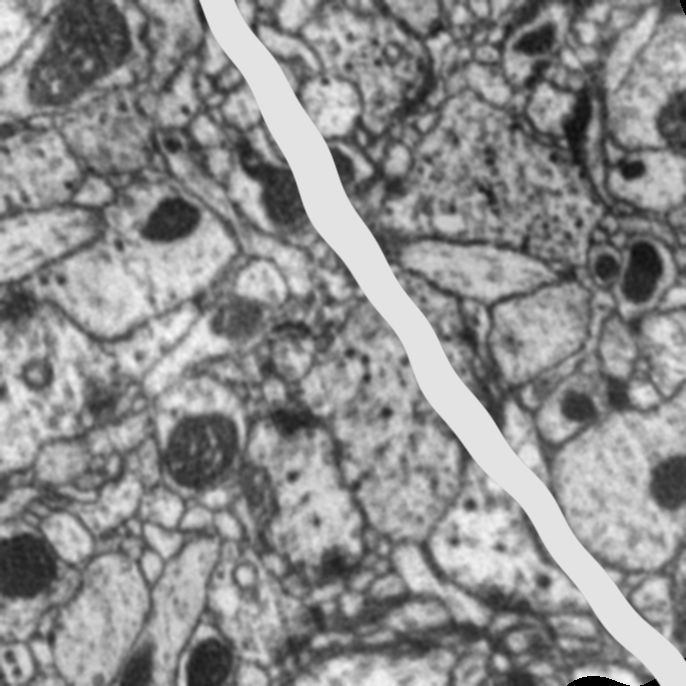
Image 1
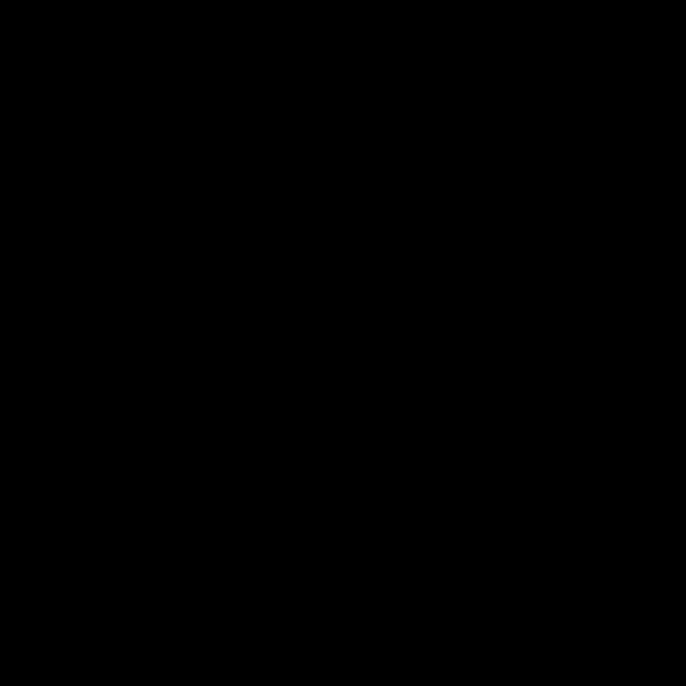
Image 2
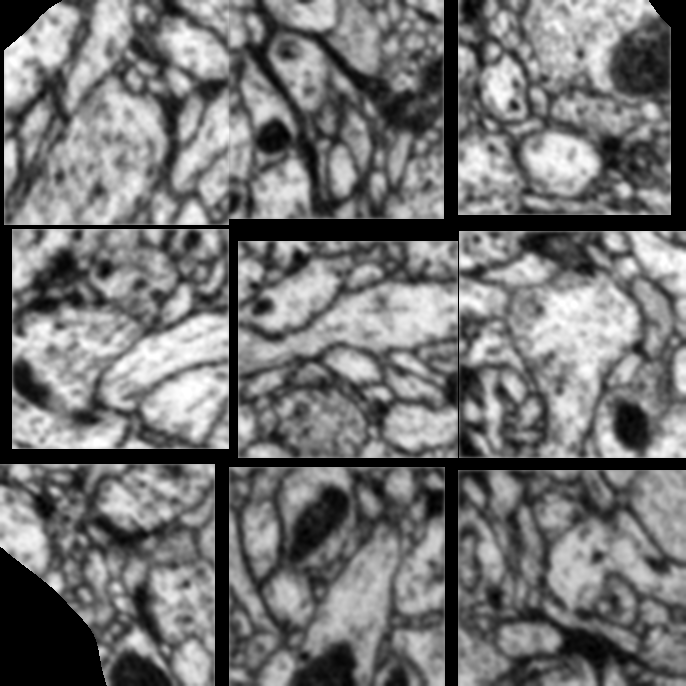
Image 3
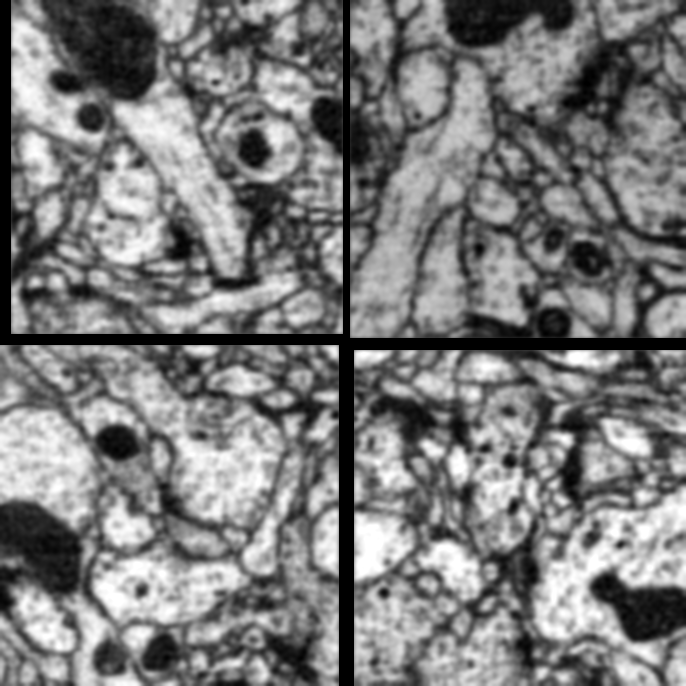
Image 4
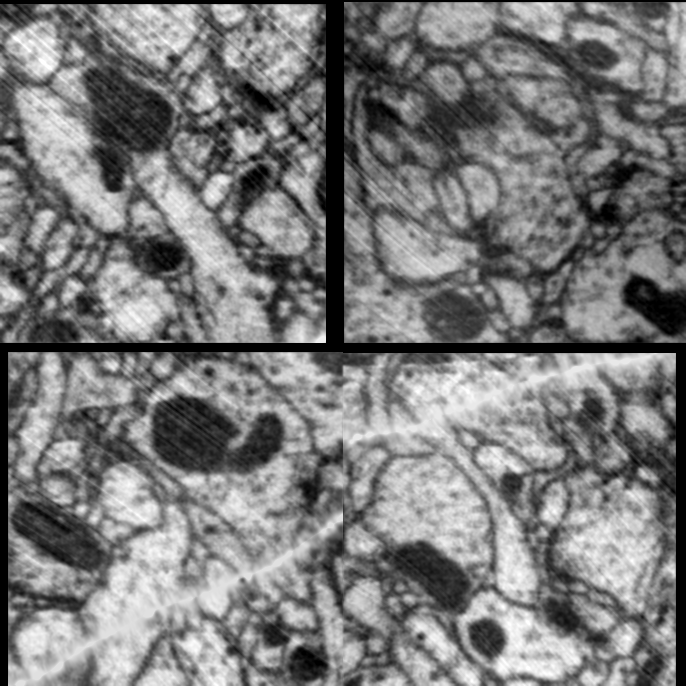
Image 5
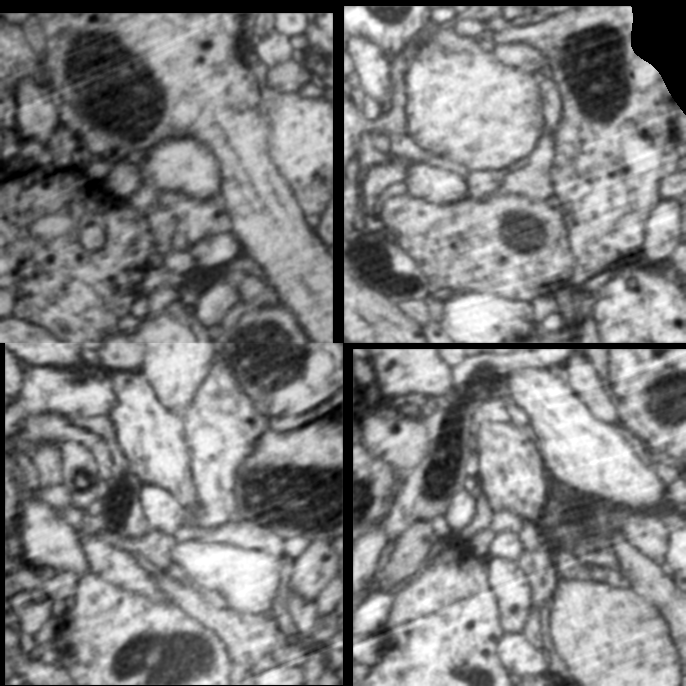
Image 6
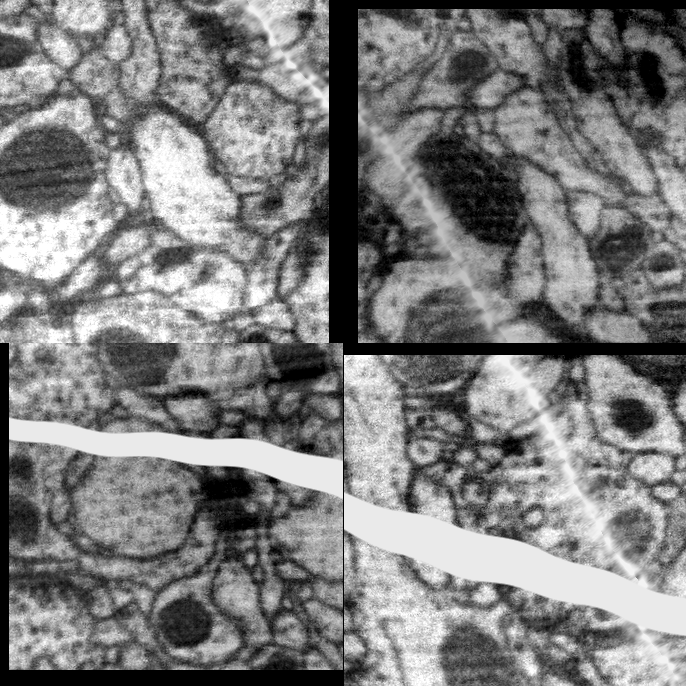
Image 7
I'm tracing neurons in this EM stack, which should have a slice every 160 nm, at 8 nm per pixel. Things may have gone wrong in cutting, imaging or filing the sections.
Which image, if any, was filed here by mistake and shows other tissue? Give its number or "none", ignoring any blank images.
none

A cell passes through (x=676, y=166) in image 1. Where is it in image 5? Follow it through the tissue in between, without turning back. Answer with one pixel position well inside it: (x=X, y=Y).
(x=411, y=256)

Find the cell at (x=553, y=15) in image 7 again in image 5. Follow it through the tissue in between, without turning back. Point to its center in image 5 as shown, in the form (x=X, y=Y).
(x=88, y=387)

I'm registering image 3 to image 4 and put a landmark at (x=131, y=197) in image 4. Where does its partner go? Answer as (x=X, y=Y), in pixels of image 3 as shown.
(x=433, y=576)

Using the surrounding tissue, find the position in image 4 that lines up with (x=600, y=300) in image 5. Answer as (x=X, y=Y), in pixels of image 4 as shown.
(x=564, y=595)

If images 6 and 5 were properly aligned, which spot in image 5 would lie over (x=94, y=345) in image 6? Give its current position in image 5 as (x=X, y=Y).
(x=542, y=72)

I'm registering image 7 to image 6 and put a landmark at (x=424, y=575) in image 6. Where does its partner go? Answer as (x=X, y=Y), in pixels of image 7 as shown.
(x=387, y=58)

